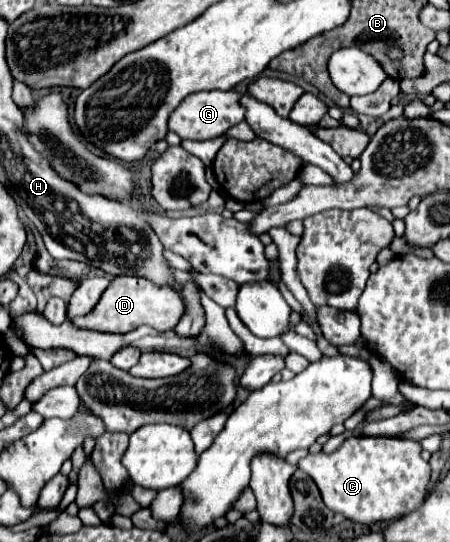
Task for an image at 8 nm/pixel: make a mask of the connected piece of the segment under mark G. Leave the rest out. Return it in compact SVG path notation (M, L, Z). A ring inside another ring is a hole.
M200 91L192 97L186 97L170 115L168 127L178 133L182 139L214 139L224 135L230 127L238 125L244 119L244 105L240 103L242 93L232 91Z

